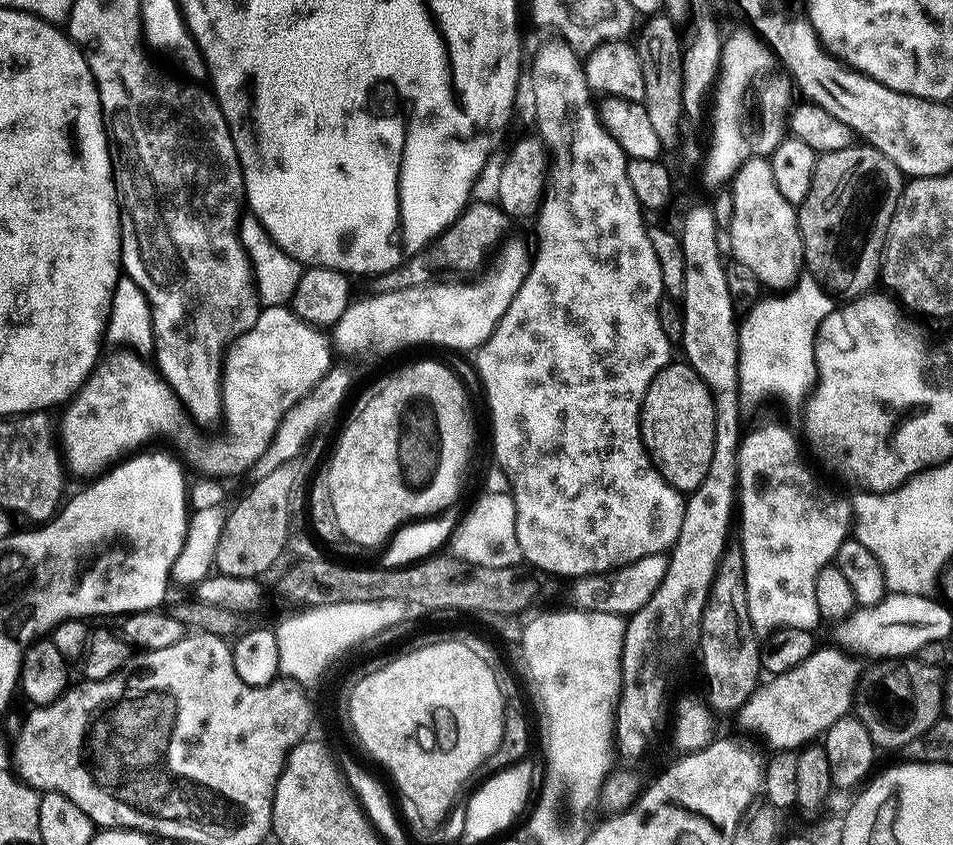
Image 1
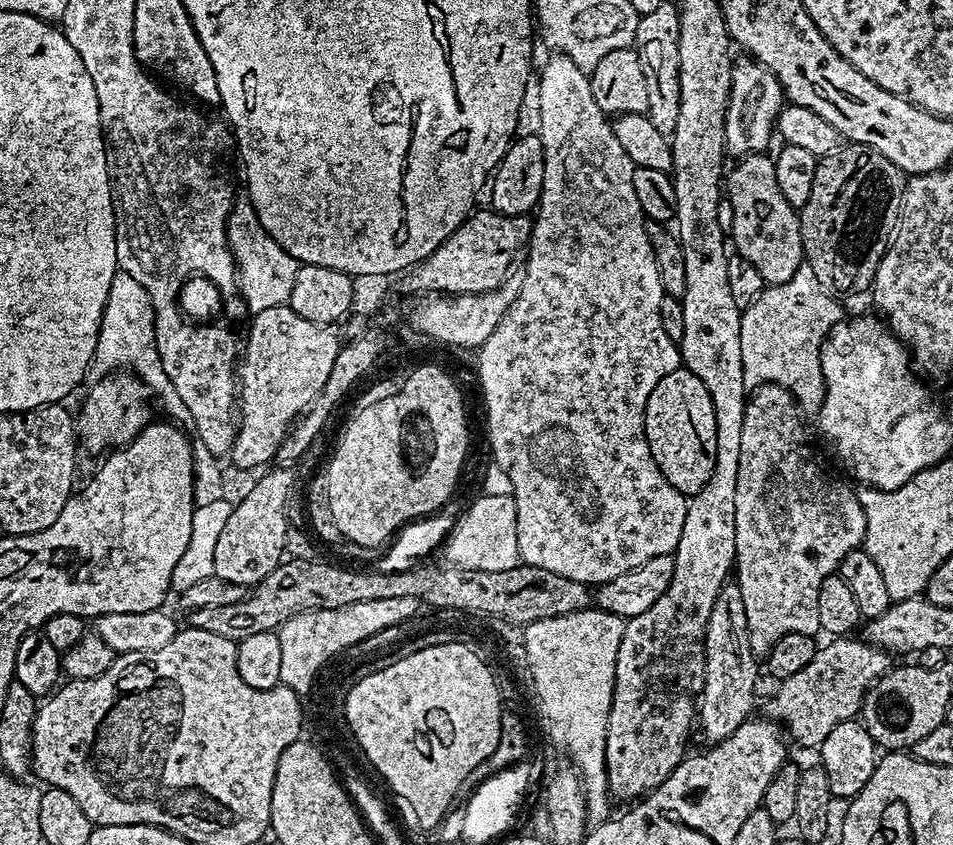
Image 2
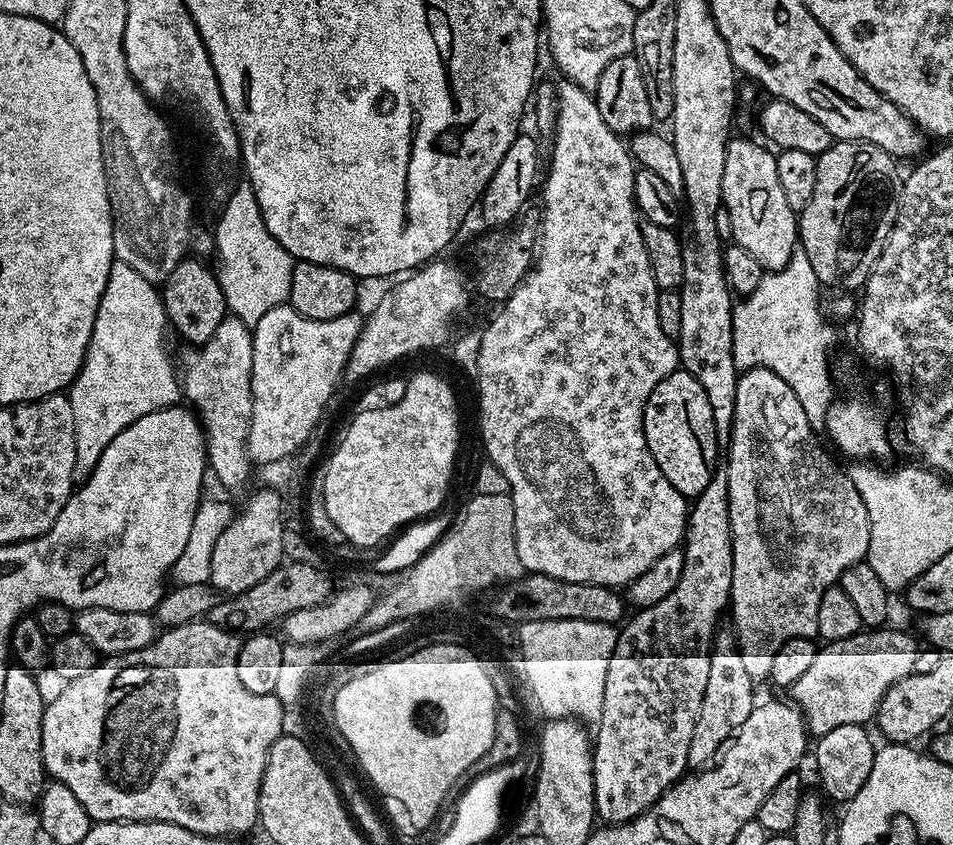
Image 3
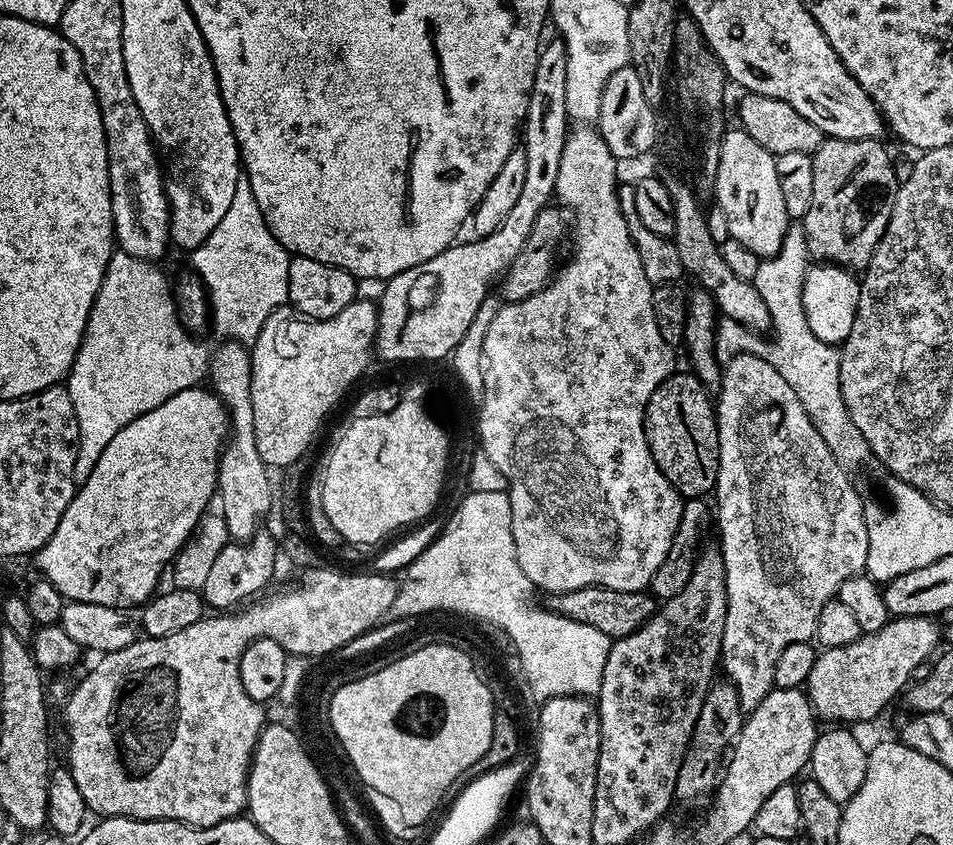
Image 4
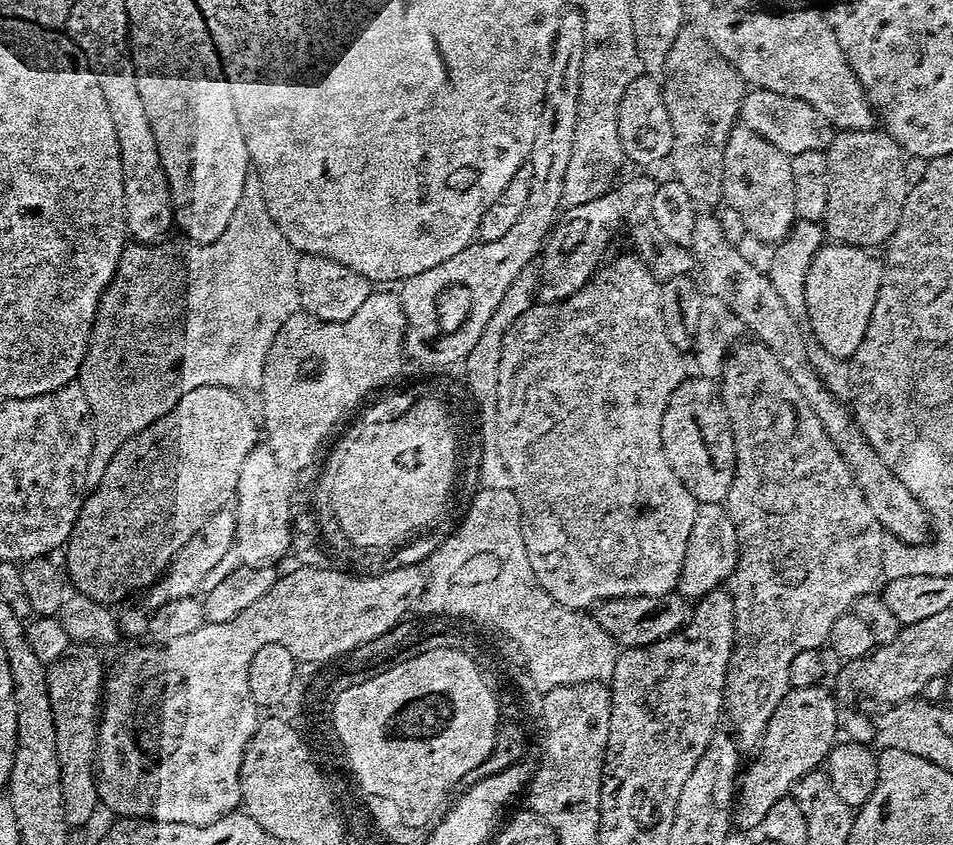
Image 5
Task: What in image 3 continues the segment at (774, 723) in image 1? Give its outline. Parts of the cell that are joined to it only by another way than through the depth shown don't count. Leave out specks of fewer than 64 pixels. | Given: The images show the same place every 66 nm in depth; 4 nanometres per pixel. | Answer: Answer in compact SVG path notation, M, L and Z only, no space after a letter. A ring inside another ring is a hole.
M884 626L879 630L861 630L856 636L831 641L817 651L814 663L806 670L806 674L802 674L802 678L798 678L798 682L792 684L791 703L804 715L804 725L813 737L819 738L830 734L830 730L835 730L838 726L867 725L875 717L886 690L890 690L894 682L912 675L918 653L916 640L908 632L891 632L889 628Z

